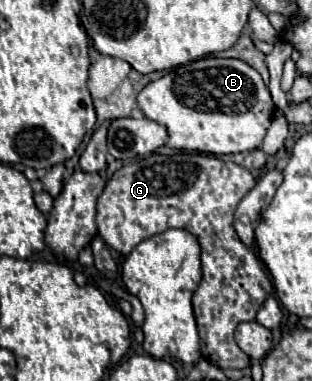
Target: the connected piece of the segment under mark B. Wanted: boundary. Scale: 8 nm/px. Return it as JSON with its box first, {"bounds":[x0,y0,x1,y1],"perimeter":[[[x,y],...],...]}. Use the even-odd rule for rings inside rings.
{"bounds":[137,57,275,155],"perimeter":[[[219,57],[197,59],[151,81],[139,93],[137,105],[147,119],[167,127],[169,147],[213,155],[257,149],[275,113],[275,103],[261,75],[241,59]]]}

